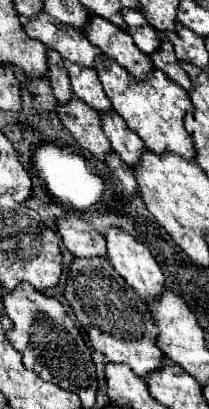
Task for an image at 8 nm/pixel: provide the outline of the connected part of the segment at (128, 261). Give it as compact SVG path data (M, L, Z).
M115 226L107 228L103 236L107 240L107 260L145 302L165 290L165 276L147 246Z

